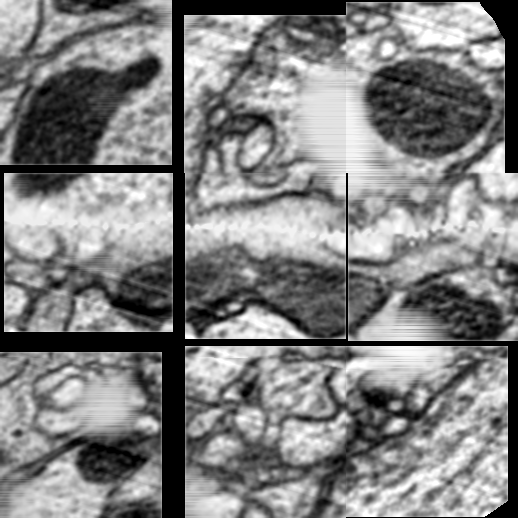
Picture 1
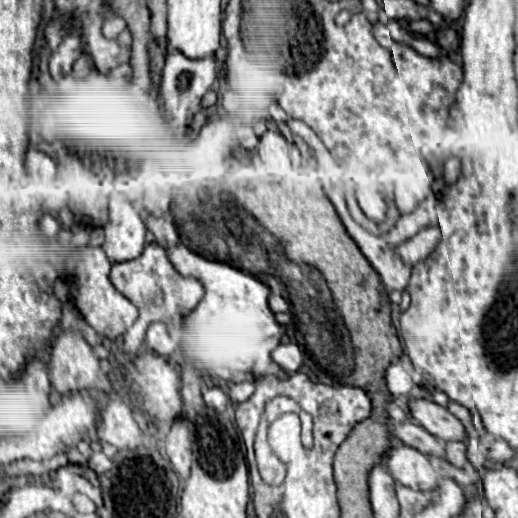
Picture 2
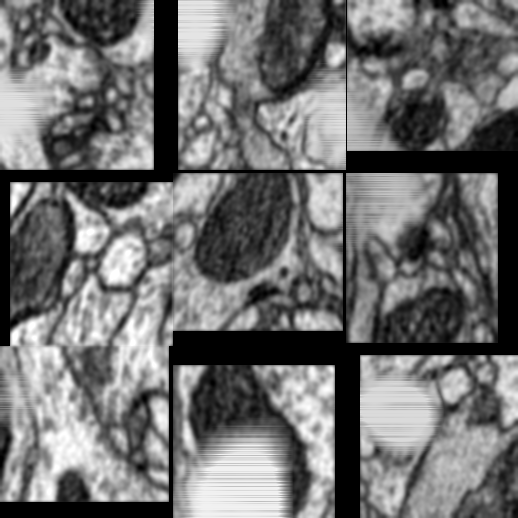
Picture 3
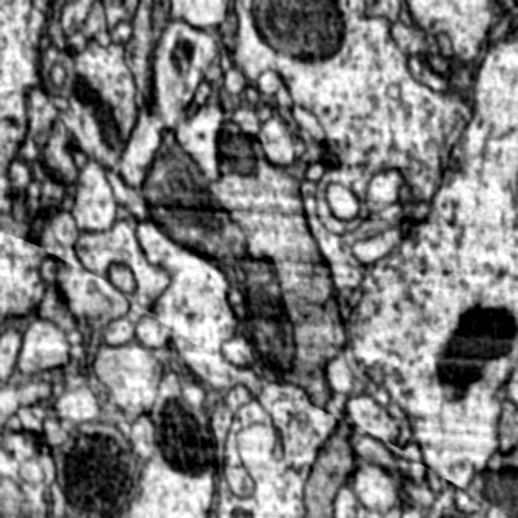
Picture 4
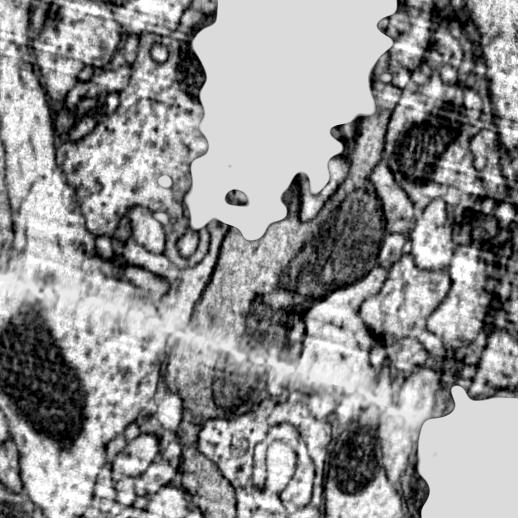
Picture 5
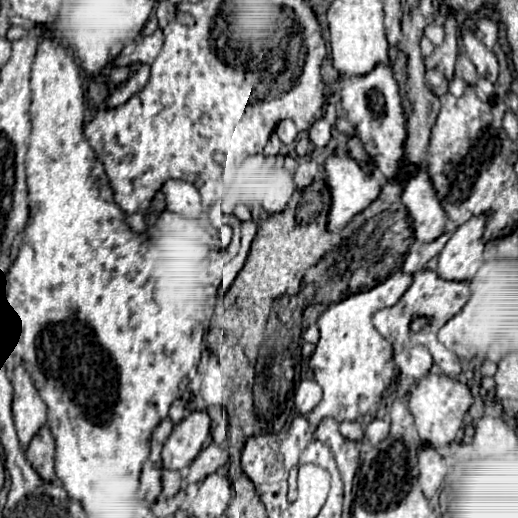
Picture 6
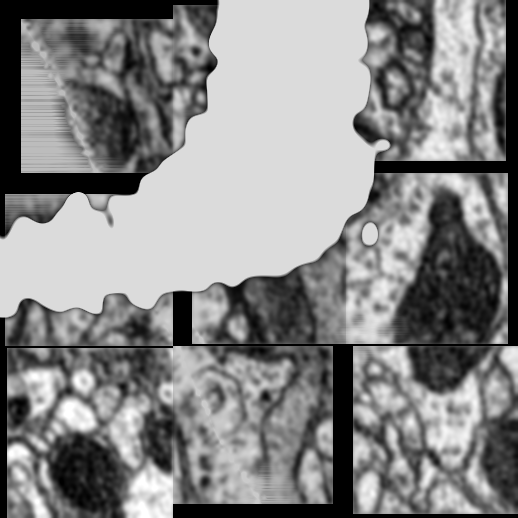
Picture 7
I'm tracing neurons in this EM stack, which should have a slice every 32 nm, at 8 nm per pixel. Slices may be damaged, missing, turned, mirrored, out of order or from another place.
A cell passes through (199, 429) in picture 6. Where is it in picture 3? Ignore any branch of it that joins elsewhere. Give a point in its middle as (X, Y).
(200, 152)

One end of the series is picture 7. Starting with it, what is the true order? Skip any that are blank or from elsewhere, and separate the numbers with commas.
7, 3, 1, 5, 2, 6, 4

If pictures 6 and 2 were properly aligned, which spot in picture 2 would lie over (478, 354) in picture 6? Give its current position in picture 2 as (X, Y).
(103, 336)

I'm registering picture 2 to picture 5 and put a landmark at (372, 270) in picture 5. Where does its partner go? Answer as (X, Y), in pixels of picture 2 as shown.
(186, 250)

